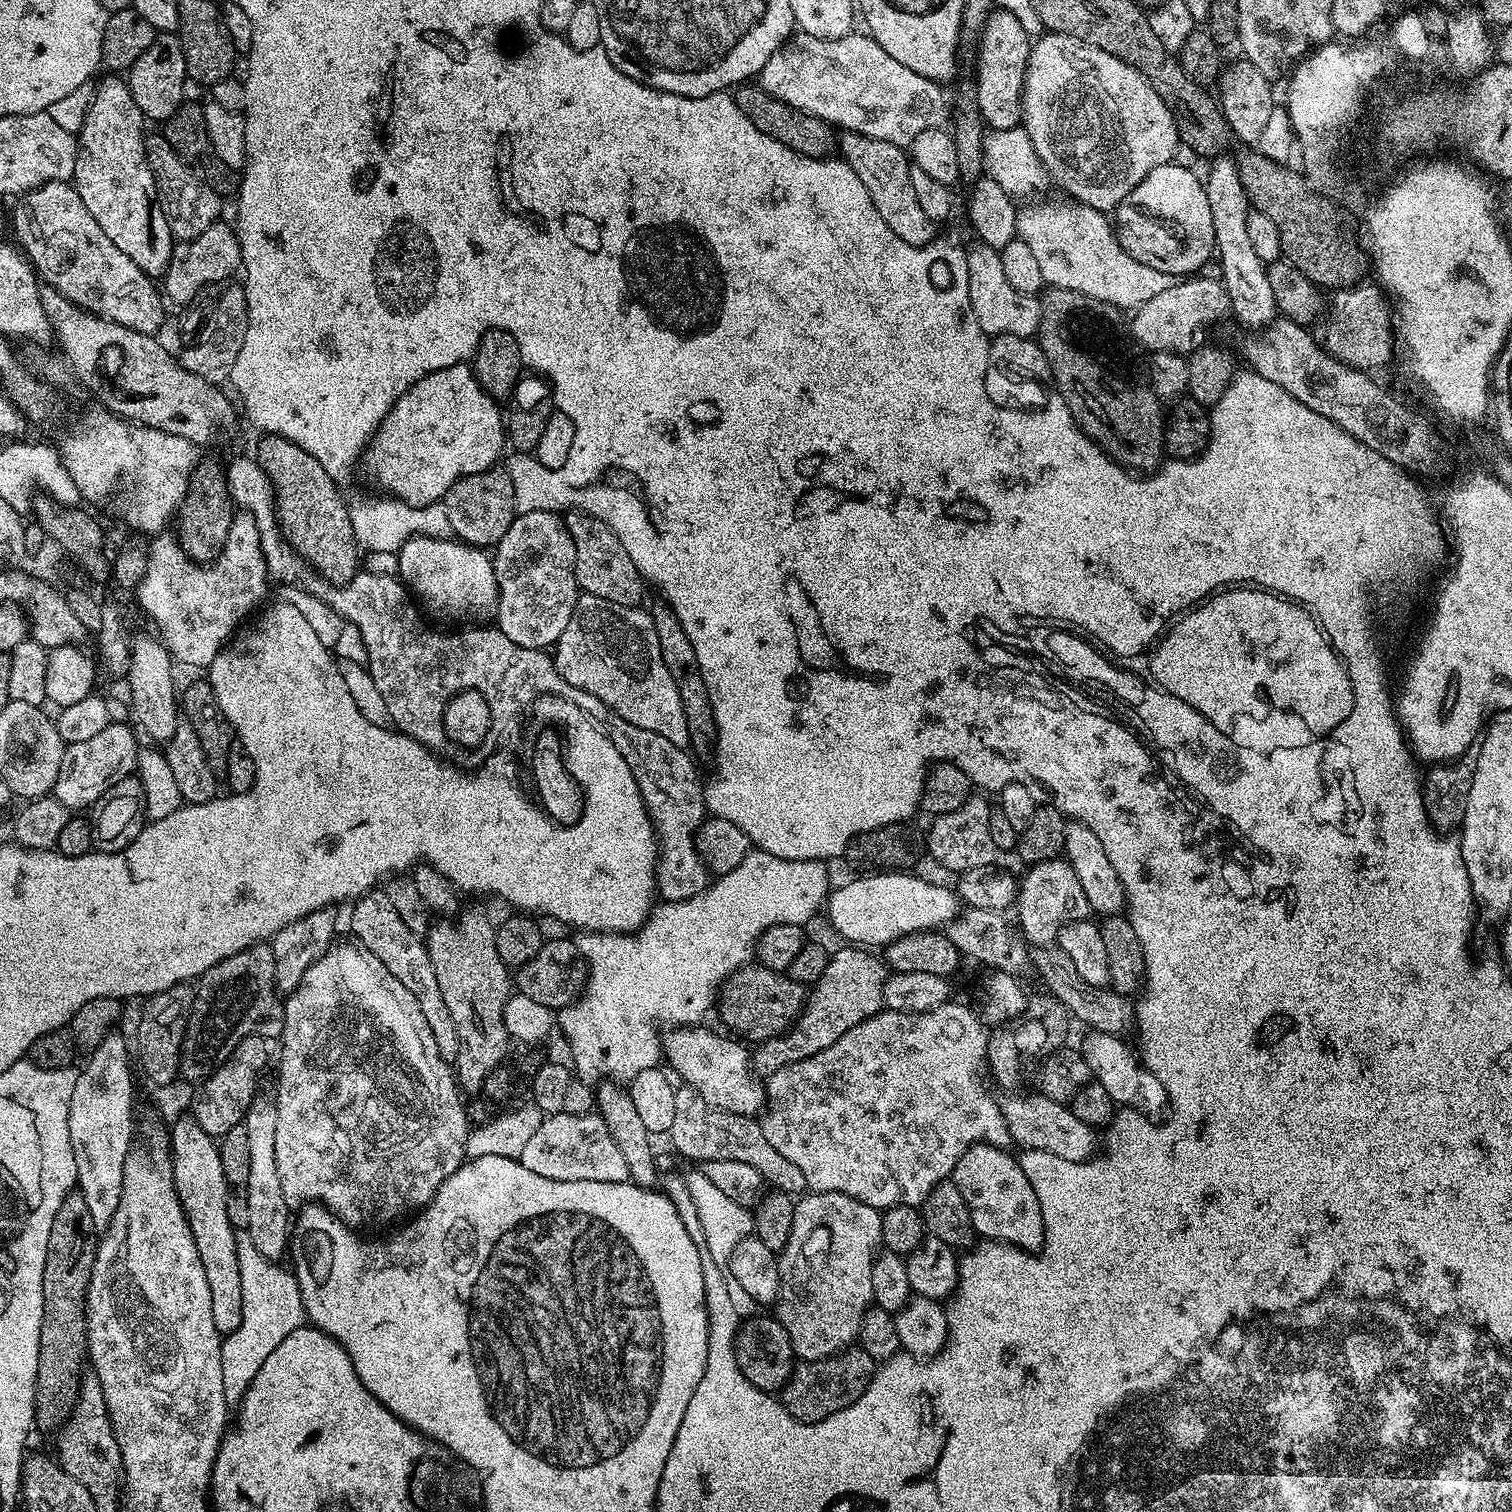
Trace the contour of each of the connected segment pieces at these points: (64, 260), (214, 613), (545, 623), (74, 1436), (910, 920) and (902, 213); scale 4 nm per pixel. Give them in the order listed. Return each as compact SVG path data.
M55 180L38 186L32 192L25 192L15 201L16 209L10 215L10 228L20 241L19 247L28 257L33 268L42 277L49 288L58 290L70 302L80 308L95 312L106 320L113 320L130 330L138 330L149 334L159 333L164 324L164 308L160 305L161 293L154 285L153 277L138 270L133 262L106 234L102 234L102 226L90 218L90 210L86 210L82 198L78 198L75 187L67 180Z
M233 515L232 524L228 527L228 537L210 566L191 559L188 553L181 548L179 539L175 535L168 535L156 534L151 537L152 552L150 548L144 573L140 575L134 591L140 599L141 606L144 607L145 614L156 623L156 628L160 631L159 639L167 648L168 655L173 661L177 665L189 664L192 668L206 670L214 662L217 654L224 649L225 644L233 639L237 629L265 603L264 595L268 592L270 577L266 558L262 554L260 535L251 516Z
M542 510L519 513L510 530L506 530L499 544L495 545L491 561L500 595L494 609L495 623L500 632L506 634L510 642L518 642L518 646L551 649L560 640L562 630L566 630L576 609L576 602L582 595L580 585L576 583L576 547L574 538L568 533L565 517Z
M89 1378L83 1381L72 1413L60 1425L55 1436L54 1456L60 1468L66 1470L70 1478L82 1482L82 1486L86 1486L86 1490L90 1490L90 1494L101 1505L112 1504L115 1500L117 1503L118 1493L122 1488L124 1463L99 1380Z
M893 870L875 874L860 874L841 888L833 887L828 893L826 912L832 928L841 936L841 941L869 950L879 949L891 940L915 932L931 932L943 929L958 915L958 897L951 887L935 884L912 876L908 870Z
M844 132L839 137L838 148L842 159L852 167L854 174L858 174L858 178L862 178L862 186L866 186L874 208L878 214L882 214L882 222L886 222L886 226L890 226L890 230L894 230L902 242L924 248L937 239L937 221L931 220L918 203L914 185L910 182L910 170L914 165L901 145L882 142L882 138L870 138L857 132Z

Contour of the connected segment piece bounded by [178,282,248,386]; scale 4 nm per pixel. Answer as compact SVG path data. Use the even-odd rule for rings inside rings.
M232 282L221 287L219 292L212 306L210 322L206 322L204 327L203 336L191 346L185 347L188 349L178 356L180 365L190 374L198 374L198 378L217 386L223 385L223 380L224 383L231 381L234 362L238 359L238 350L242 350L242 338L246 338L248 325L244 288L239 283Z

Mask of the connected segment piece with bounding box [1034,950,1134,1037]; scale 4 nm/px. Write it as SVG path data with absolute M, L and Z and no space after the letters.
M1059 951L1037 952L1040 953L1037 956L1035 953L1034 968L1040 971L1041 978L1048 983L1047 991L1066 1006L1068 1015L1073 1021L1081 1020L1086 1026L1085 1029L1093 1032L1105 1032L1119 1037L1123 1037L1124 1032L1133 1031L1134 1004L1127 995L1115 992L1111 987L1095 988L1082 982L1082 978L1078 978L1078 970L1074 970L1074 962L1067 960Z

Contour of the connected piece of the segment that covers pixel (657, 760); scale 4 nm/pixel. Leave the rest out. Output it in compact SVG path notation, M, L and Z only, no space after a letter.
M588 692L579 693L578 703L580 709L612 737L614 746L618 746L622 758L628 760L630 770L638 782L642 802L652 819L652 828L656 831L656 886L659 895L671 902L689 900L702 894L710 883L710 873L696 848L696 831L706 819L704 784L702 776L700 780L696 773L697 761L688 760L689 753L685 749L662 738L660 734L654 734L654 730L642 730L642 726L634 726L634 722L626 722L626 718L611 712Z

